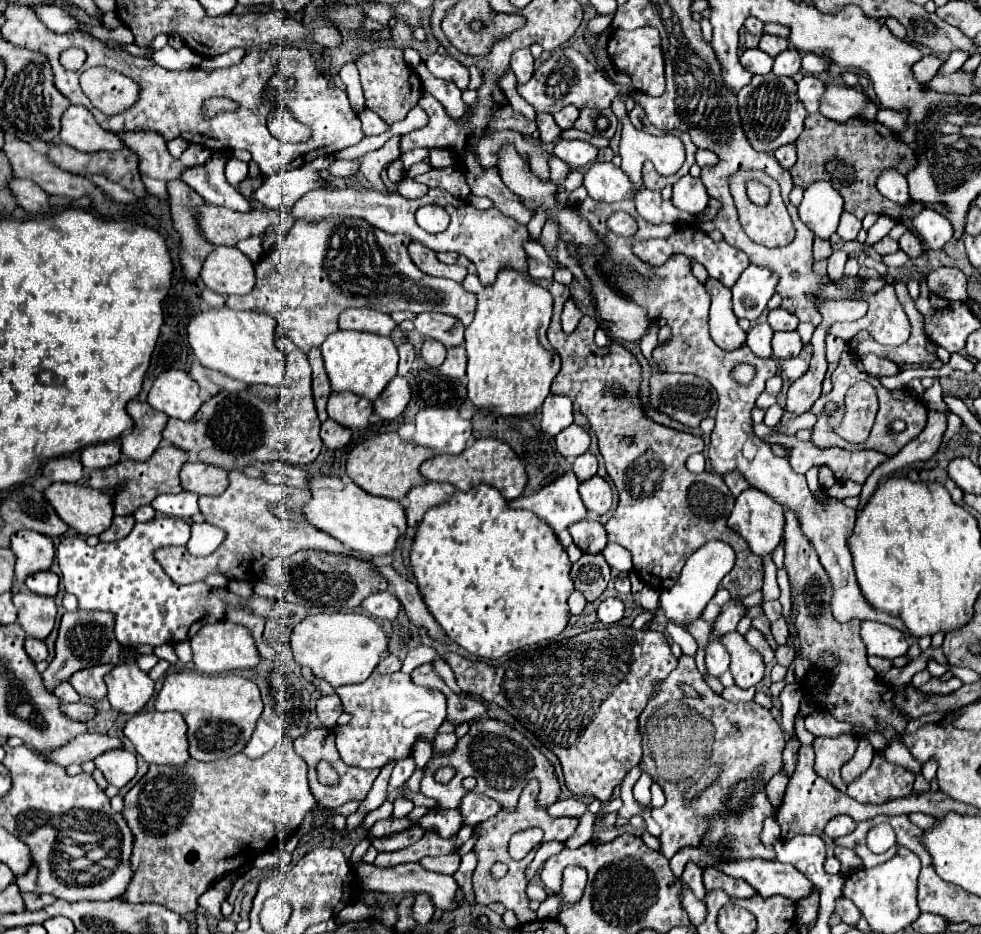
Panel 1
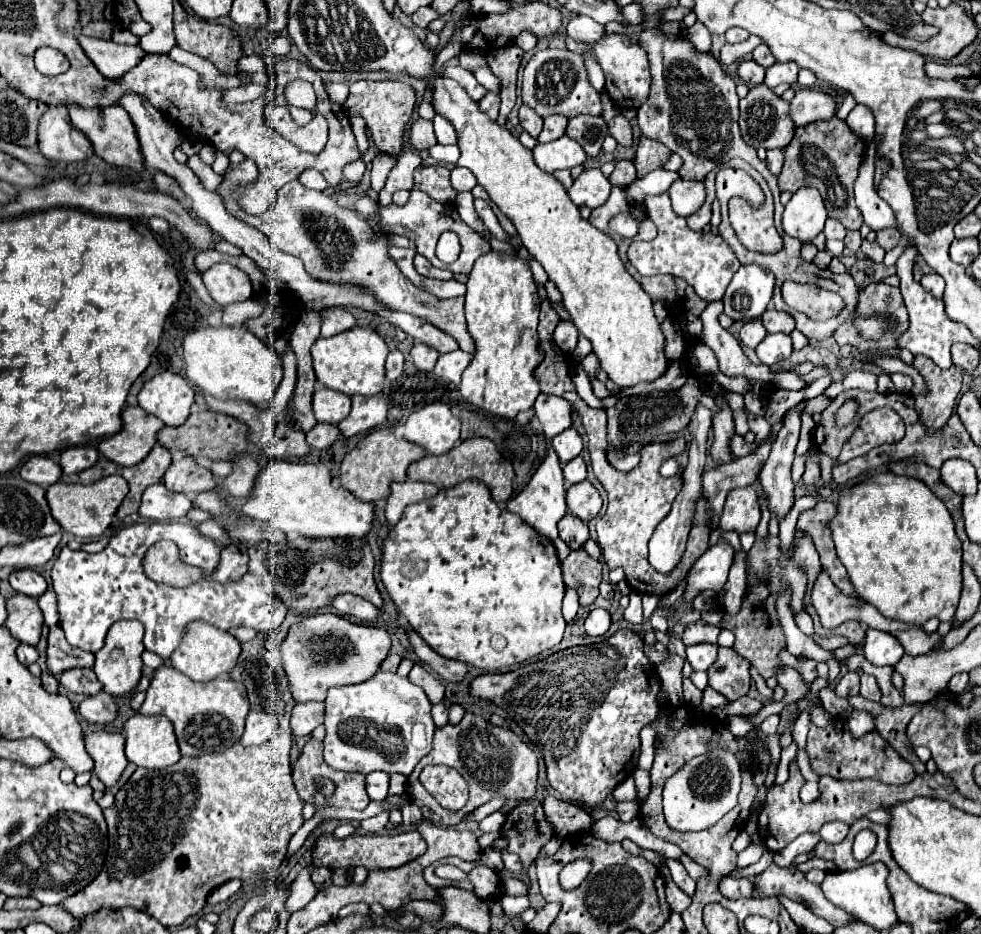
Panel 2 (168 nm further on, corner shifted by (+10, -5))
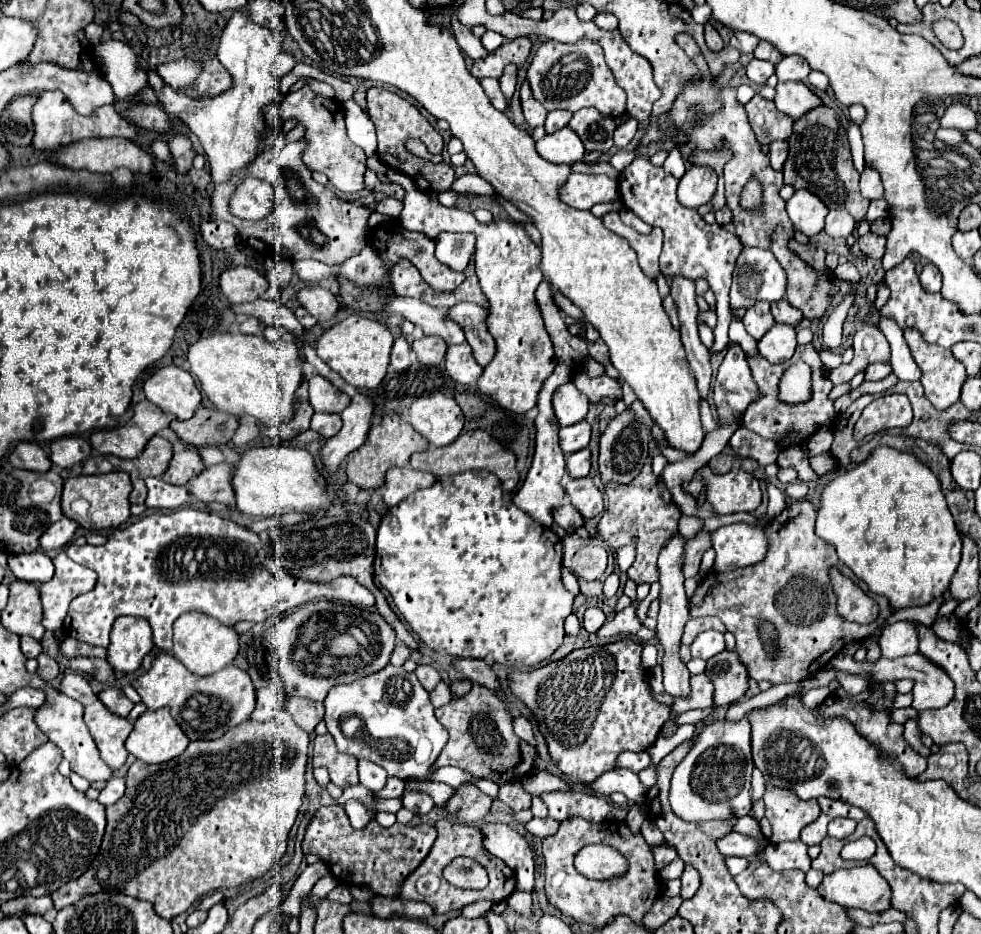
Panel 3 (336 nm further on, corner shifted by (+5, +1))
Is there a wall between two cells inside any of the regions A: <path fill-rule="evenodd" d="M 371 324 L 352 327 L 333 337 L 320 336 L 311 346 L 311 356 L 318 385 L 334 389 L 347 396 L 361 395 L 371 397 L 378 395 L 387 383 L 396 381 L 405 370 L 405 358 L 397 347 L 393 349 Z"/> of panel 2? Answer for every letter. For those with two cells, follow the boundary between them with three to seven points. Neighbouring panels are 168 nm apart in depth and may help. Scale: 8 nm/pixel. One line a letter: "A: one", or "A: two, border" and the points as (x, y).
A: two, border (391, 348), (387, 353), (384, 364), (387, 382)

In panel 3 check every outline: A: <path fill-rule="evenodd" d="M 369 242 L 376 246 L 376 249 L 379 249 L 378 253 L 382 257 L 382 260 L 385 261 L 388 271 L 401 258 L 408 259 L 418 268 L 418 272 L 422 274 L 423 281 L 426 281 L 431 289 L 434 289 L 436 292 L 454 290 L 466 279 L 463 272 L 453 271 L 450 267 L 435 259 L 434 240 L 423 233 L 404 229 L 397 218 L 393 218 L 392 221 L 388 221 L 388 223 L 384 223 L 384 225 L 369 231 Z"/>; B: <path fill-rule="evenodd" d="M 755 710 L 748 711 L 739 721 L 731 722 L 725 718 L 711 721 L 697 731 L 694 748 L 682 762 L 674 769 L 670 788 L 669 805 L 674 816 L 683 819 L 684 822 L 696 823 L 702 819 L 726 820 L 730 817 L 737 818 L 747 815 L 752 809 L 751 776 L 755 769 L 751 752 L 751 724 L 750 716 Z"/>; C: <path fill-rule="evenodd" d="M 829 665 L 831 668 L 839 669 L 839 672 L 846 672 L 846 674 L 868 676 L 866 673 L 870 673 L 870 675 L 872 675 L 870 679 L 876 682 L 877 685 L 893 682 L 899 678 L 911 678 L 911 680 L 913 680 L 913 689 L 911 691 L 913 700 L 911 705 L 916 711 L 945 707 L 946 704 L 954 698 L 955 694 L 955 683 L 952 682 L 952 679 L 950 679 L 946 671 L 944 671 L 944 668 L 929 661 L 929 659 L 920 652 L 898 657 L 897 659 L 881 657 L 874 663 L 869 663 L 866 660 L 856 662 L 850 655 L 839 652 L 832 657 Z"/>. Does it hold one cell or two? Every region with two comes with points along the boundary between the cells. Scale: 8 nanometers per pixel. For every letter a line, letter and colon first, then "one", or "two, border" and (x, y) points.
A: one
B: one
C: one

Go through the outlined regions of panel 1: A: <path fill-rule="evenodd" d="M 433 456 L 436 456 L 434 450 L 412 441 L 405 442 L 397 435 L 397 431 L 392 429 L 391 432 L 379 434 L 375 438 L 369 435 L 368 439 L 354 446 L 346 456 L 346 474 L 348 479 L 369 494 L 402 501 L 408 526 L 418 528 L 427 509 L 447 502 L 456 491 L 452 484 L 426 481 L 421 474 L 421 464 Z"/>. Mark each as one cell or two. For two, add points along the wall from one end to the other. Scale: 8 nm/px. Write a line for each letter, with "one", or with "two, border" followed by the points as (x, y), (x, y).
A: two, border (426, 482), (415, 485), (406, 494), (403, 501)

